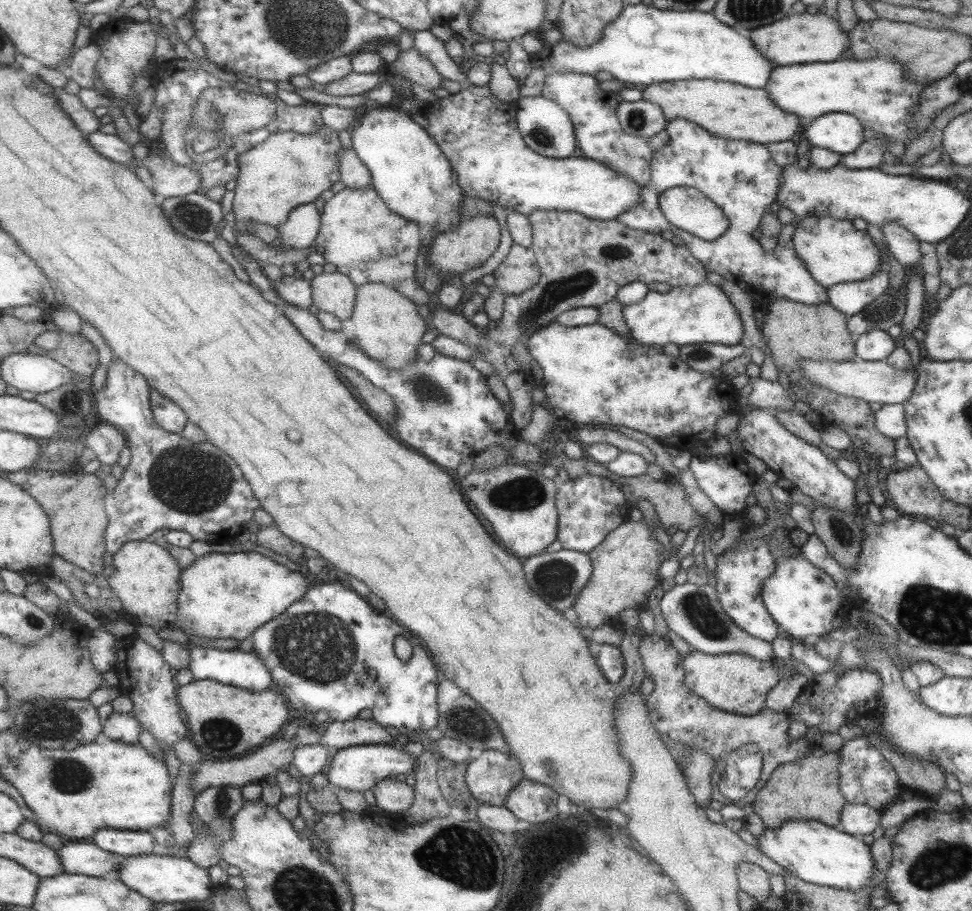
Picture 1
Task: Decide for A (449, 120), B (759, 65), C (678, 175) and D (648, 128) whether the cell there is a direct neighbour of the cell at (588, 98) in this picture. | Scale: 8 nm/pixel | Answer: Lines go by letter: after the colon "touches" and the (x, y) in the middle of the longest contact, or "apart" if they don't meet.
A: touches (612, 170)
B: touches (561, 71)
C: touches (652, 155)
D: touches (630, 134)

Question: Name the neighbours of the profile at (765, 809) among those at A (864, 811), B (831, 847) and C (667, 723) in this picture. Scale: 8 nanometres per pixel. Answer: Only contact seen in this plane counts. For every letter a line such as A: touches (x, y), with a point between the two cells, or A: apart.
A: touches (838, 814)
B: touches (802, 818)
C: touches (778, 765)

